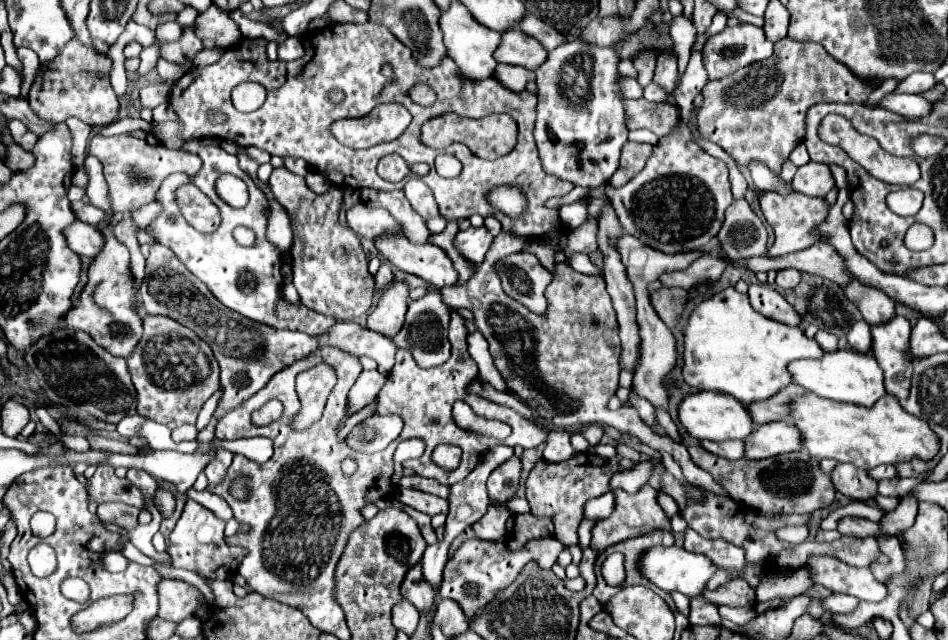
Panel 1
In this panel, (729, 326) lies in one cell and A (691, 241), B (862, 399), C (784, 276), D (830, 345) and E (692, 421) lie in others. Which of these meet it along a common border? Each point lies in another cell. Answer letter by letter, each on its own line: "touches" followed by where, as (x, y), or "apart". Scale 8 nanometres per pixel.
A: apart
B: touches (798, 359)
C: apart
D: touches (820, 346)
E: touches (725, 393)

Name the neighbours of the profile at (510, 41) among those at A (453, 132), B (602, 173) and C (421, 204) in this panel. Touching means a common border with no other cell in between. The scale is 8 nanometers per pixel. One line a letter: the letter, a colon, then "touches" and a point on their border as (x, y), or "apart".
A: apart
B: touches (544, 61)
C: apart

